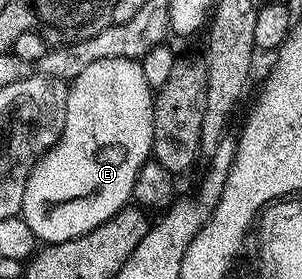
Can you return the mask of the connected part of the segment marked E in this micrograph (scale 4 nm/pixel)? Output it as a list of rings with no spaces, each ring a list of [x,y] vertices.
[[[133,57],[97,59],[97,63],[89,63],[70,82],[65,127],[55,146],[35,162],[25,183],[21,219],[29,227],[32,238],[40,237],[40,242],[48,245],[77,239],[124,209],[132,200],[141,167],[153,153],[154,106],[153,88],[146,81],[140,62]]]

